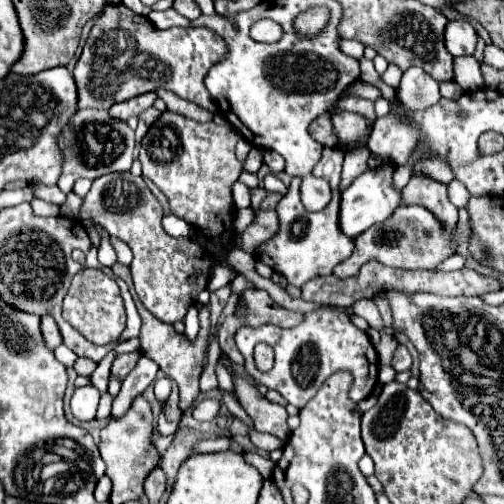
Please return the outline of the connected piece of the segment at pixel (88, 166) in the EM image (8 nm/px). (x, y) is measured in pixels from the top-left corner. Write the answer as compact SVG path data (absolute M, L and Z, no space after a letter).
M86 109L70 117L58 137L58 147L62 151L62 175L58 179L58 187L64 193L70 193L80 177L96 179L106 173L128 171L134 159L134 131L126 123L114 121L108 111Z

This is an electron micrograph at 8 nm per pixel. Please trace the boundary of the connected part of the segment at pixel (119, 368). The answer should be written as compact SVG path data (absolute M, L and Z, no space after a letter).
M128 353L128 355L118 355L112 363L112 369L110 369L110 375L112 377L118 377L120 381L134 369L136 361L138 361L140 353Z

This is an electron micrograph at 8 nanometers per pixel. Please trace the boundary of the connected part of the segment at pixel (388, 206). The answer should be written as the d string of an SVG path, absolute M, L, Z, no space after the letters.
M384 167L380 173L366 171L360 175L344 193L340 201L340 231L346 237L358 237L362 231L372 227L374 223L382 223L394 209L400 205L400 193L392 187L392 171Z

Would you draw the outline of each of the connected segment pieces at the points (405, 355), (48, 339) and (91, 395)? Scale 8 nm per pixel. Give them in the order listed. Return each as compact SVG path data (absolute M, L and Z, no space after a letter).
M398 345L396 353L394 353L392 367L396 371L410 371L410 367L412 367L412 355L410 355L410 351L404 345Z
M42 317L40 329L42 329L42 337L44 337L46 347L56 349L56 347L62 343L62 337L60 337L58 327L56 327L56 323L54 323L54 319L52 319L52 317Z
M86 385L74 391L72 401L70 401L70 409L72 415L80 421L90 421L96 417L96 407L98 407L98 391L94 385Z

